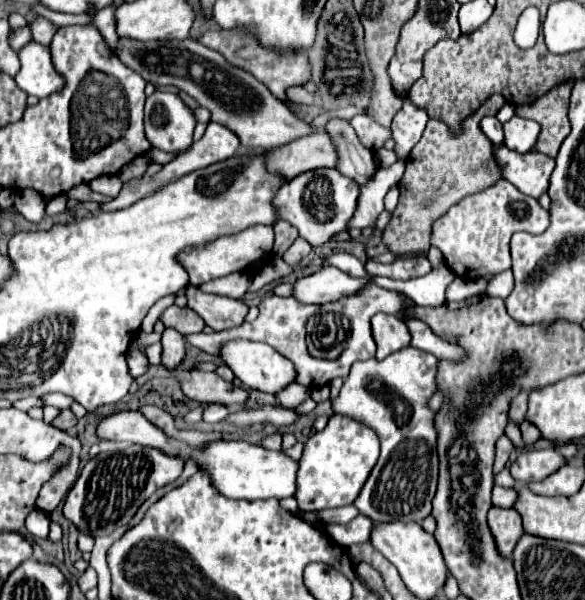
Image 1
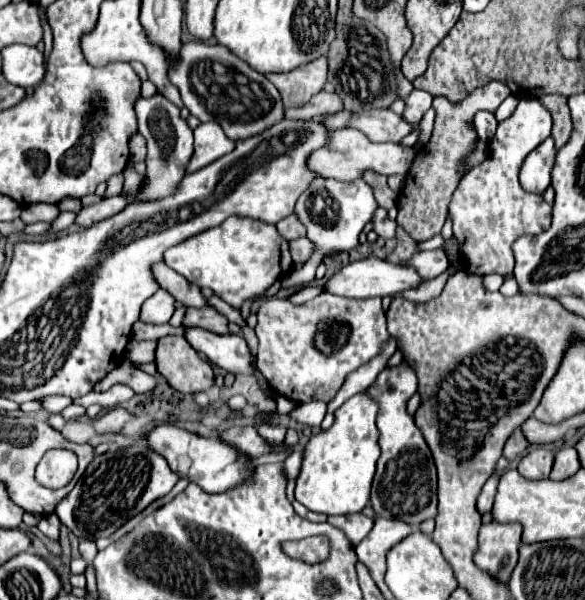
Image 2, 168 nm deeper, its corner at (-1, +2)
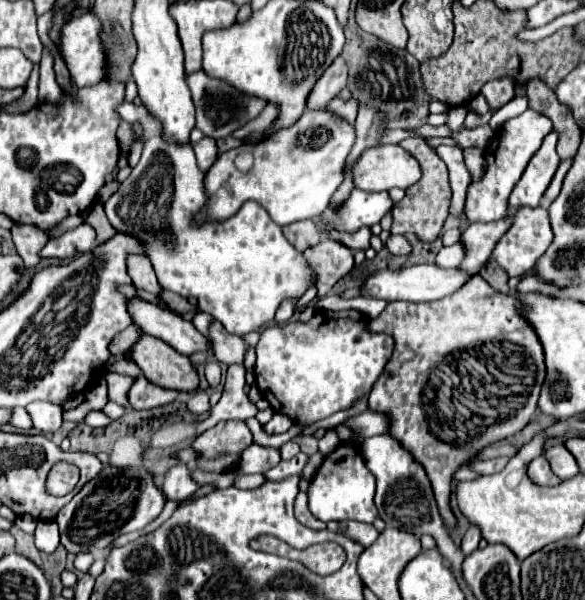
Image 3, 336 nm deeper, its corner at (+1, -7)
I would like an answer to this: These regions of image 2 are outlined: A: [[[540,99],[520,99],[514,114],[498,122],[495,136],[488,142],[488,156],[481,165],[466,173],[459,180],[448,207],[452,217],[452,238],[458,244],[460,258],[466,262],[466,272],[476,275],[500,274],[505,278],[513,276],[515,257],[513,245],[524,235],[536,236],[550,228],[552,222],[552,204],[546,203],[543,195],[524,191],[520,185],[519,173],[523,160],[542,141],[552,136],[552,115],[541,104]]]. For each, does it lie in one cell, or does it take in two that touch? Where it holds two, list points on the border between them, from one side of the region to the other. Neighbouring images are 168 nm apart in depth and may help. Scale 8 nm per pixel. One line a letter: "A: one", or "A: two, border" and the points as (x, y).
A: one

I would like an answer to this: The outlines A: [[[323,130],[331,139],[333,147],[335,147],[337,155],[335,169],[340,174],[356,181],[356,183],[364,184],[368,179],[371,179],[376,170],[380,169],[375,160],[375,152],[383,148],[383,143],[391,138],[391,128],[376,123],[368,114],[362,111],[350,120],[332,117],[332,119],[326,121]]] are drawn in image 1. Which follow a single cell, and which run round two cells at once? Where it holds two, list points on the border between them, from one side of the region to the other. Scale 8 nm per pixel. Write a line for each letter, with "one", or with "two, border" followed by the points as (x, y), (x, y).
A: two, border (349, 120), (358, 138), (374, 152)

